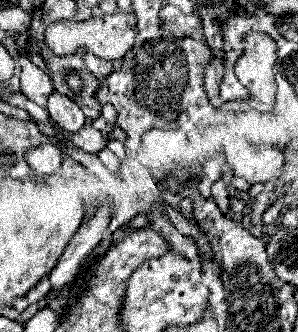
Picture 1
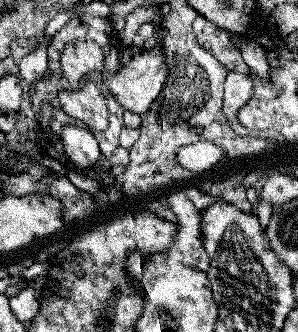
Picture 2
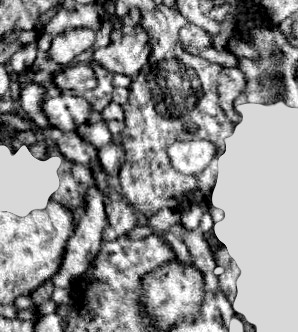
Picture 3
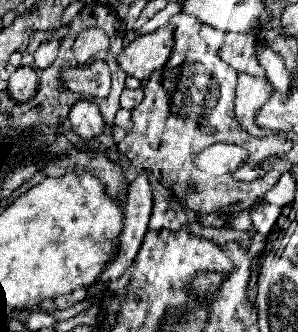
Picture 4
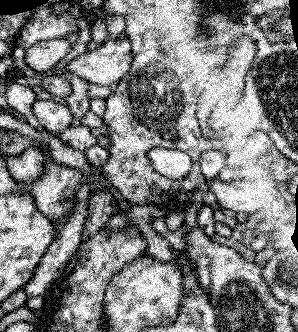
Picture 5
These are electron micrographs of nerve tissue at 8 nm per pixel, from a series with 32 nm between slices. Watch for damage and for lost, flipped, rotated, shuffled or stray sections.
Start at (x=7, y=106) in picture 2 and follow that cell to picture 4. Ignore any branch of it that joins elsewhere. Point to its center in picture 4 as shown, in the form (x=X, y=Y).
(x=23, y=82)

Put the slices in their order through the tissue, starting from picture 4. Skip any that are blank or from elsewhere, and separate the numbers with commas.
4, 2, 3, 5, 1

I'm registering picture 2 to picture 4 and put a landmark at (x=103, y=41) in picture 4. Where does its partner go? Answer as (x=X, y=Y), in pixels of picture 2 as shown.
(x=97, y=59)

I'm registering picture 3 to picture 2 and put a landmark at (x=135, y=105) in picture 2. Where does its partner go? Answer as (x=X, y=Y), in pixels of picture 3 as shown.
(x=125, y=69)

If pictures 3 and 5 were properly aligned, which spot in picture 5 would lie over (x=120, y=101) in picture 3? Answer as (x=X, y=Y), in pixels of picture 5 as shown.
(x=98, y=110)

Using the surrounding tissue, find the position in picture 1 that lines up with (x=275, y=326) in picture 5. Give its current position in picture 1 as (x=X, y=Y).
(x=282, y=302)

